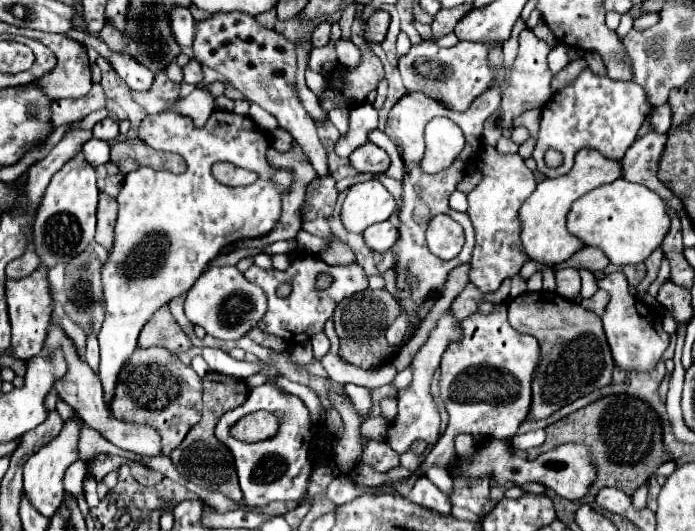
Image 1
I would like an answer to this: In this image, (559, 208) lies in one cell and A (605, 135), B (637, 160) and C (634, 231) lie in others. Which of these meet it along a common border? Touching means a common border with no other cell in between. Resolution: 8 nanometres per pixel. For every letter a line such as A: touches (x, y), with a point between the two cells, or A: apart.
A: touches (575, 156)
B: touches (620, 168)
C: touches (571, 206)

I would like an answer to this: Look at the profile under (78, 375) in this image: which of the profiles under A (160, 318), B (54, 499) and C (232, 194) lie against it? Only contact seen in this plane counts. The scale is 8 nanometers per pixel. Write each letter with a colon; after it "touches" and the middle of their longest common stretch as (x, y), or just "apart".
A: apart
B: touches (80, 419)
C: touches (102, 389)

